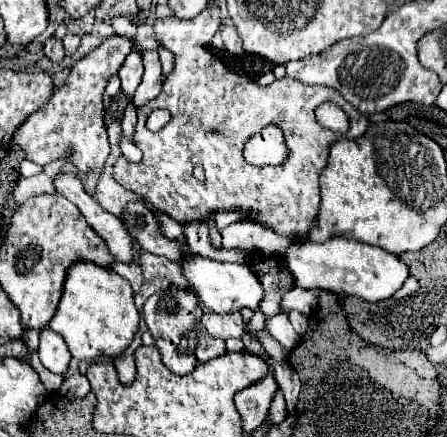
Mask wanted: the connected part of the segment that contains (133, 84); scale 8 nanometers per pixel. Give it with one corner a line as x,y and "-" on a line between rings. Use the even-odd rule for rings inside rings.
131,51
131,53
125,57
125,61
123,61
121,69
119,69
121,91
123,91
129,99
133,99
135,89
137,89
139,83
141,83
141,77
143,77
141,55
139,55
139,51

